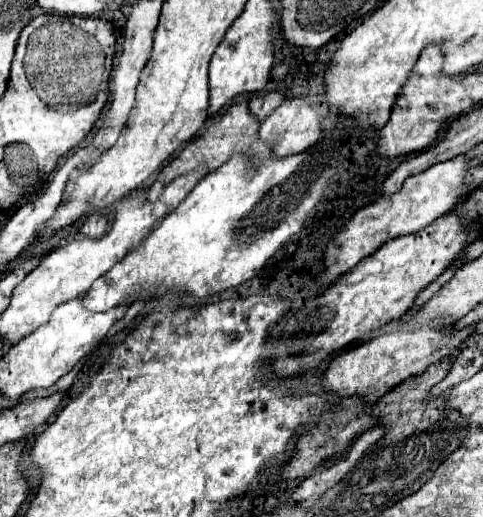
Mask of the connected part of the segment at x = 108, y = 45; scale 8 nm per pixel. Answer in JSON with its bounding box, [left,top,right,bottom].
[75,18,115,70]

